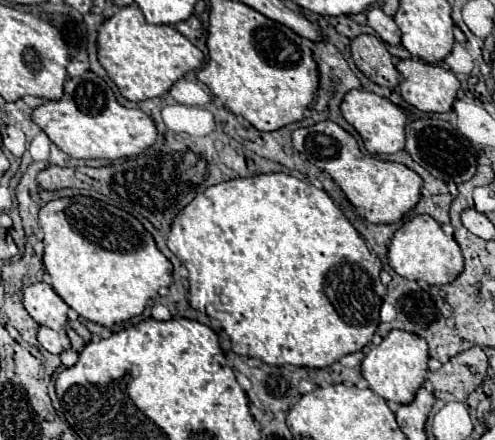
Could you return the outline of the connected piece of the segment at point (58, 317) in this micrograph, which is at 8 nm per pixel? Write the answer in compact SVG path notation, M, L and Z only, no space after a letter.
M46 281L26 287L22 303L26 311L34 317L34 321L40 325L46 325L54 331L64 329L68 325L68 305Z

